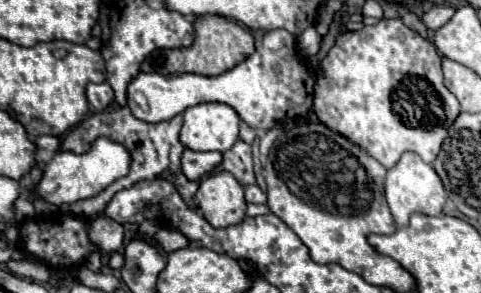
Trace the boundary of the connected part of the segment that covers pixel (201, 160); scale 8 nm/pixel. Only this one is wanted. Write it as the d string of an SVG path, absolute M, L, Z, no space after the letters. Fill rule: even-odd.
M185 149L183 157L181 157L181 169L183 169L183 175L187 177L187 181L197 181L205 173L213 171L221 161L223 161L223 155L217 151L209 153L209 151Z

